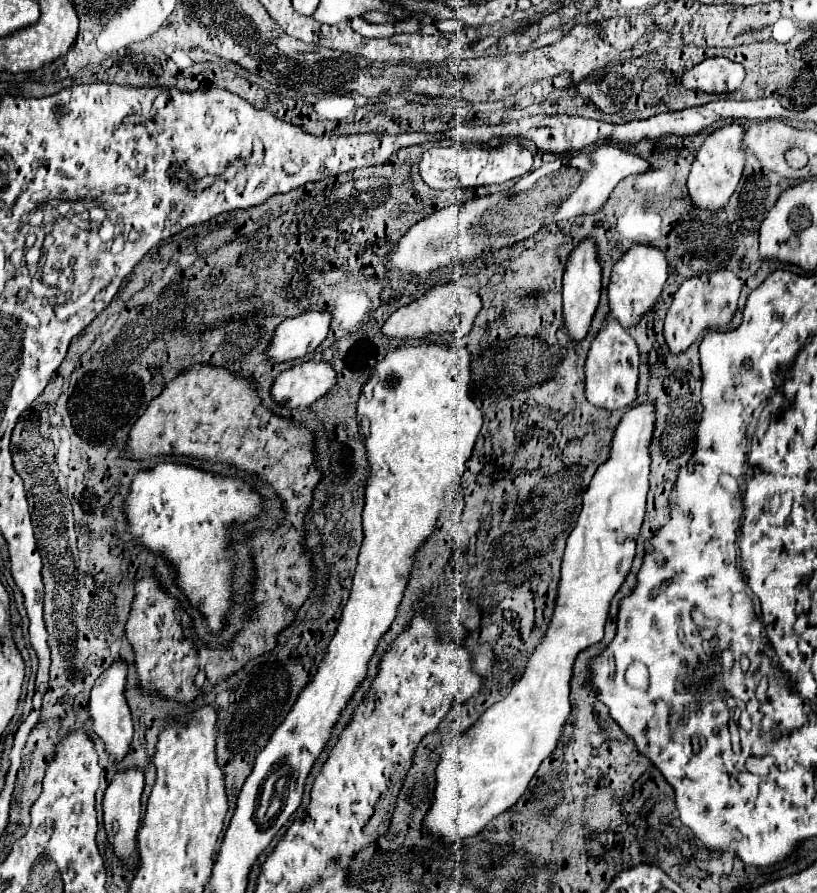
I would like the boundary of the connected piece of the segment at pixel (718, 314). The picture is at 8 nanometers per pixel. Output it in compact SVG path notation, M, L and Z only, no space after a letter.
M718 269L686 279L680 289L674 293L674 301L668 309L664 323L664 337L674 355L686 351L706 327L724 327L732 321L736 313L736 301L740 297L742 281L730 269Z

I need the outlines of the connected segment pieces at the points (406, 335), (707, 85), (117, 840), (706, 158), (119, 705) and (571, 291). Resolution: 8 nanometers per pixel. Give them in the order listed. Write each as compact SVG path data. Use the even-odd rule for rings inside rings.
M454 281L440 283L434 285L430 291L426 291L422 297L418 297L416 301L394 311L384 323L382 331L388 337L398 337L398 339L422 339L426 333L454 333L458 329L462 329L462 335L468 335L480 309L482 309L482 299L474 289L458 285Z
M726 57L704 59L696 67L684 71L682 75L684 87L706 93L714 93L714 83L718 83L716 85L718 91L728 93L732 89L732 83L742 83L742 81L744 81L744 67Z
M128 769L114 775L104 795L104 825L106 825L108 841L114 853L118 855L120 863L124 863L128 869L140 867L140 849L138 849L136 835L138 835L140 819L142 819L142 809L140 809L142 787L144 787L144 773L140 769Z
M734 121L730 125L724 125L716 131L712 131L706 137L704 145L700 147L700 151L696 155L690 177L688 177L688 191L690 191L692 201L698 207L708 209L708 211L718 211L730 201L730 197L736 191L738 181L742 177L744 165L746 165L746 149L742 145L744 135L746 135L746 127L740 125L738 121Z
M118 661L114 663L108 671L104 671L92 693L90 693L90 701L88 701L88 719L92 721L92 729L94 733L104 741L106 753L112 757L114 763L120 763L128 751L130 751L130 741L132 741L132 717L130 717L130 709L124 697L124 683L126 683L126 663Z
M588 237L588 239L582 239L574 247L574 251L568 257L566 271L564 271L564 291L562 291L564 293L564 319L566 319L568 335L574 341L580 341L586 337L596 305L600 301L600 291L602 291L602 263L598 259L596 241Z

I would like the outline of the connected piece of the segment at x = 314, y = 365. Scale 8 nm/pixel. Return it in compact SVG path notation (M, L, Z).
M310 359L296 363L292 369L280 373L272 385L272 399L288 403L292 409L308 407L338 381L338 373L324 359Z

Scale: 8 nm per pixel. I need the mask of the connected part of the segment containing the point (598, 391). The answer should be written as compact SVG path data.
M608 317L608 321L600 327L598 335L590 345L586 367L584 367L588 401L598 407L606 407L610 411L632 405L636 399L638 365L640 365L640 353L634 337L614 317Z

